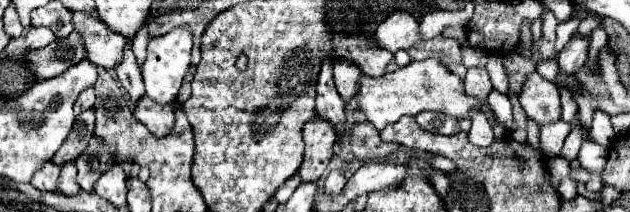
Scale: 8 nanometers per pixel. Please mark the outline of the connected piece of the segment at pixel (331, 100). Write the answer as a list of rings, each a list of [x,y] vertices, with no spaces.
[[[325,58],[323,64],[321,64],[321,72],[319,72],[315,90],[317,90],[317,114],[323,114],[327,120],[333,122],[335,130],[341,132],[343,122],[347,120],[345,118],[345,102],[339,96],[339,92],[335,90],[329,58]]]

